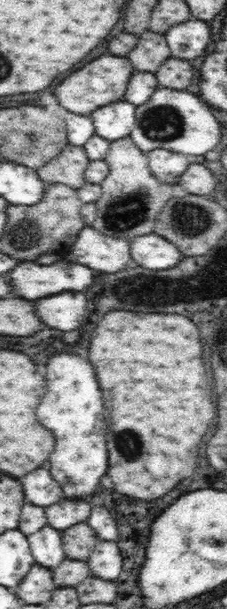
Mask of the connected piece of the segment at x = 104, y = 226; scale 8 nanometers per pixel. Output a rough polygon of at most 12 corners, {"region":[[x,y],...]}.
{"region":[[129,136],[111,141],[89,224],[128,241],[174,197]]}

